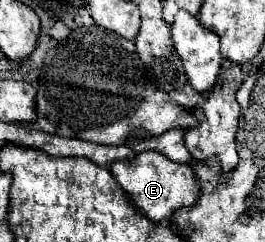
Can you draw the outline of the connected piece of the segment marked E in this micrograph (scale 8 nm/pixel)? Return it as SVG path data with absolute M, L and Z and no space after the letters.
M144 151L132 159L114 161L110 165L112 177L118 181L118 185L124 189L124 193L130 197L132 205L150 221L168 221L174 215L174 209L190 207L194 205L198 197L198 183L194 179L194 173L190 165L174 163L166 159L158 151Z

